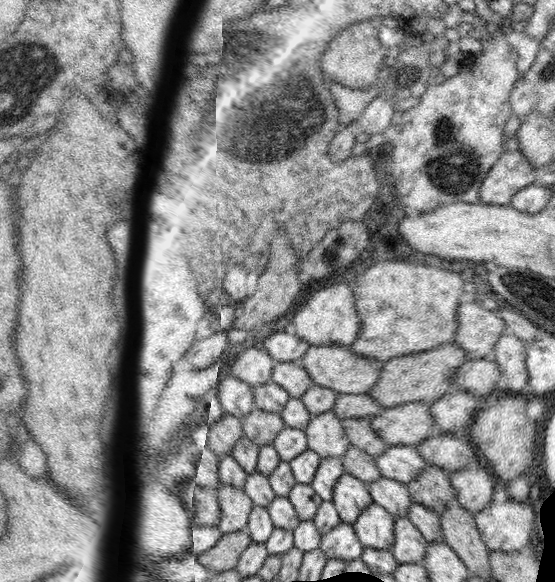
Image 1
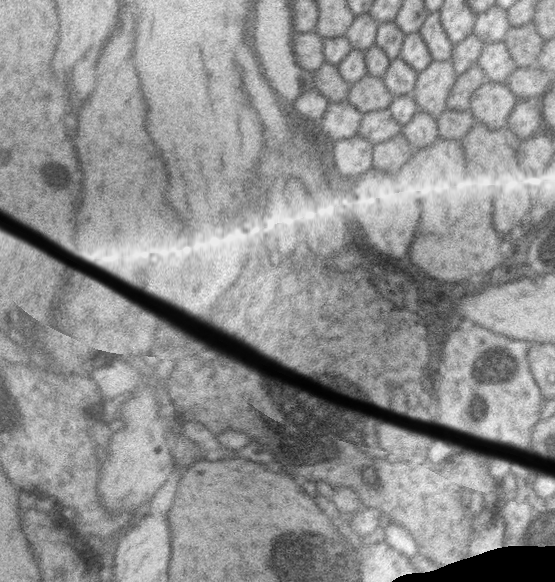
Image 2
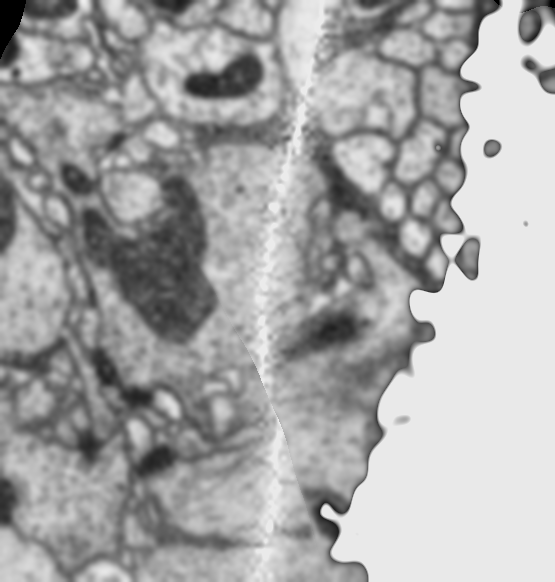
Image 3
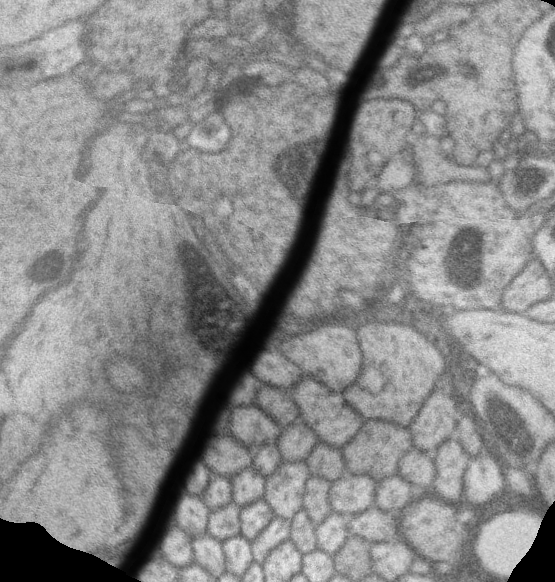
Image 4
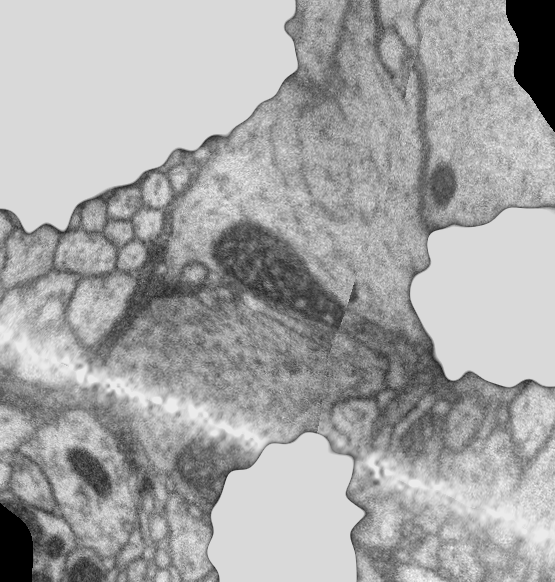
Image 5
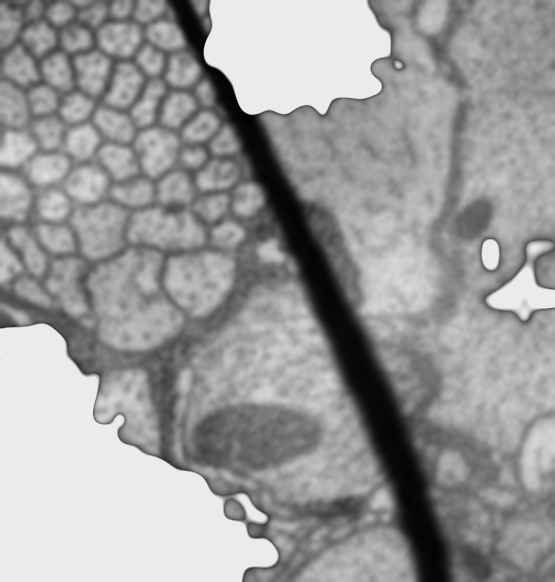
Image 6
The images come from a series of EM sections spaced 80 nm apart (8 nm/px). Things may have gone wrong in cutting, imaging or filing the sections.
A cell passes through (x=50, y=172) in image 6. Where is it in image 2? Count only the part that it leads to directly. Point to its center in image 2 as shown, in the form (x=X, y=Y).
(x=526, y=83)

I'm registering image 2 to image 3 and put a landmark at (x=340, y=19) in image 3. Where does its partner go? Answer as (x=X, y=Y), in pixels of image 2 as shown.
(x=529, y=276)

